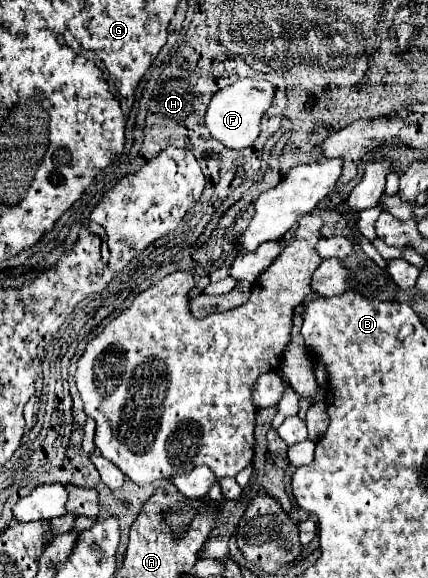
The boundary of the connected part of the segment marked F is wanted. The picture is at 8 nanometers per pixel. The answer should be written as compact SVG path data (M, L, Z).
M239 79L229 87L219 89L205 113L205 127L209 129L209 135L217 141L221 141L229 149L245 149L251 147L251 143L259 137L259 123L263 113L273 103L273 85L267 81L253 81L253 79Z

